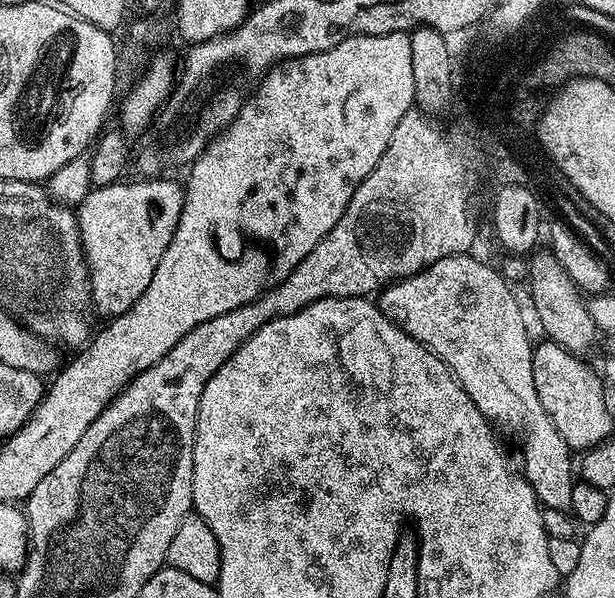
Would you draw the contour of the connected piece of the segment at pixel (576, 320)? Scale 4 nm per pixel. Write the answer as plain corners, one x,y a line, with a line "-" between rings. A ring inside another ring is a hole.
551,252
538,253
533,253
526,262
526,283
532,289
532,306
536,309
536,318
540,321
541,328
548,333
545,335
563,350
577,356
587,355
587,350
598,339
596,325
588,311
588,303
555,255

